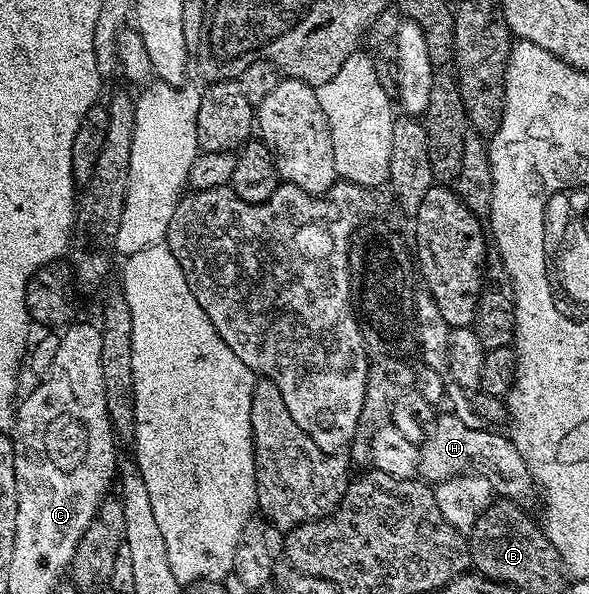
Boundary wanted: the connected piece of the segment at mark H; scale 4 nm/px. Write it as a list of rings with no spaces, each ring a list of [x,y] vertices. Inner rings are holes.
[[[438,416],[434,420],[428,437],[421,442],[420,476],[426,482],[436,483],[458,477],[460,473],[478,473],[493,484],[502,498],[518,503],[535,493],[535,482],[523,455],[519,455],[508,436],[500,437],[497,431],[488,428],[476,429],[468,420],[457,417]]]

